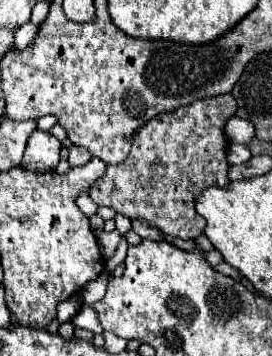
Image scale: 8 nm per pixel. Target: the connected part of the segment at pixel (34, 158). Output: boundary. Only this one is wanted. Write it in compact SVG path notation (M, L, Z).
M35 130L29 136L21 166L33 172L51 172L59 162L59 150L61 142L55 136L51 136L49 132Z

